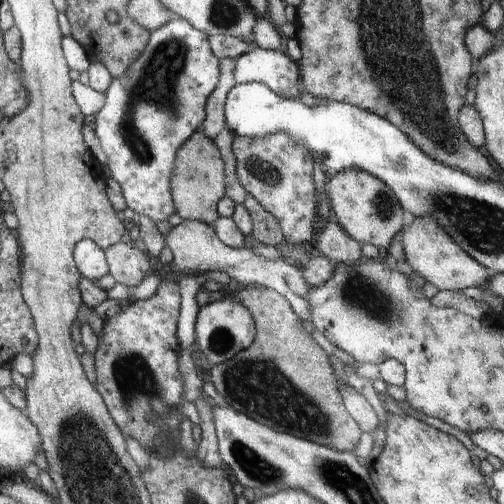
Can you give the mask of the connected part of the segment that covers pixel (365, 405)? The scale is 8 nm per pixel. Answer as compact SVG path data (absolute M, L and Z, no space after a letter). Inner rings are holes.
M337 380L339 393L345 406L345 411L356 421L362 432L374 432L378 426L378 415L368 399L358 393L356 389L344 385Z

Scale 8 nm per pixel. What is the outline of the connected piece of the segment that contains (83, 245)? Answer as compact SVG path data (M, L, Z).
M84 238L74 250L75 263L86 278L100 280L109 273L106 252L92 238Z

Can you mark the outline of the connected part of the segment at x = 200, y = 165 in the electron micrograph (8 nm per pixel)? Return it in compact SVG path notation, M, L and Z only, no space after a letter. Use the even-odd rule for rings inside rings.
M200 128L196 129L190 138L176 153L174 176L170 179L171 197L176 207L177 215L183 220L197 220L212 226L219 219L217 204L225 195L225 164L214 140L207 137Z

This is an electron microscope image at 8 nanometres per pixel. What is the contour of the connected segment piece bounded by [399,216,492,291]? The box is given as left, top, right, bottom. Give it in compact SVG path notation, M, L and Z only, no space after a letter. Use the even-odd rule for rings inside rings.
M431 216L410 218L410 222L400 232L402 250L405 261L412 266L412 270L438 290L460 291L463 288L480 287L487 283L492 275L490 269L476 262L459 244L444 232L443 228L436 228L436 222Z

